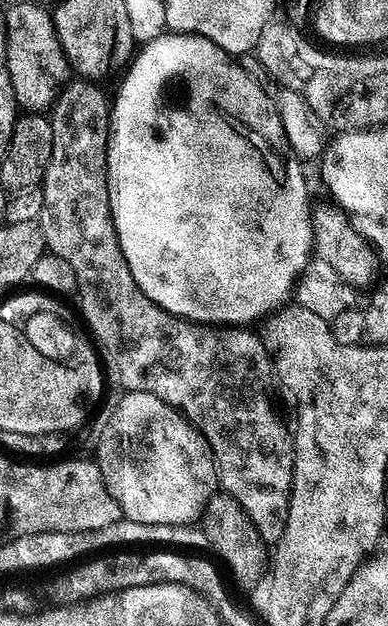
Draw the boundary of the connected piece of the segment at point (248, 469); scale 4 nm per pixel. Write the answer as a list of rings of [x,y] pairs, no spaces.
[[[91,78],[72,79],[60,91],[57,103],[49,112],[51,125],[53,126],[53,158],[43,175],[41,187],[45,194],[45,206],[41,210],[37,221],[47,243],[47,251],[55,256],[65,258],[65,262],[69,262],[69,266],[73,266],[73,274],[77,274],[75,292],[77,297],[79,296],[79,308],[83,311],[81,320],[89,329],[90,335],[94,337],[93,343],[101,357],[101,363],[106,375],[116,377],[121,382],[123,389],[128,392],[157,394],[157,398],[161,398],[161,402],[165,402],[178,410],[201,433],[205,438],[205,442],[211,448],[211,453],[215,459],[215,469],[219,475],[219,488],[230,494],[233,498],[237,498],[241,510],[245,510],[249,522],[253,522],[253,526],[261,539],[265,542],[274,542],[281,538],[281,534],[285,530],[285,522],[287,521],[289,498],[291,497],[291,479],[293,478],[293,462],[295,461],[295,442],[288,427],[286,430],[279,422],[279,418],[274,410],[271,409],[271,380],[273,384],[271,356],[267,352],[267,347],[263,345],[262,339],[256,333],[254,336],[251,330],[248,330],[246,327],[223,326],[218,330],[212,330],[206,324],[197,324],[193,320],[182,320],[181,317],[169,314],[161,306],[157,306],[157,302],[145,298],[145,294],[141,294],[141,286],[137,286],[137,282],[133,282],[133,274],[129,274],[129,262],[125,262],[125,254],[121,254],[117,230],[113,226],[113,218],[109,210],[107,143],[111,137],[111,105],[113,100],[109,92],[107,96],[106,90],[101,85],[94,84],[93,81],[94,79]]]

